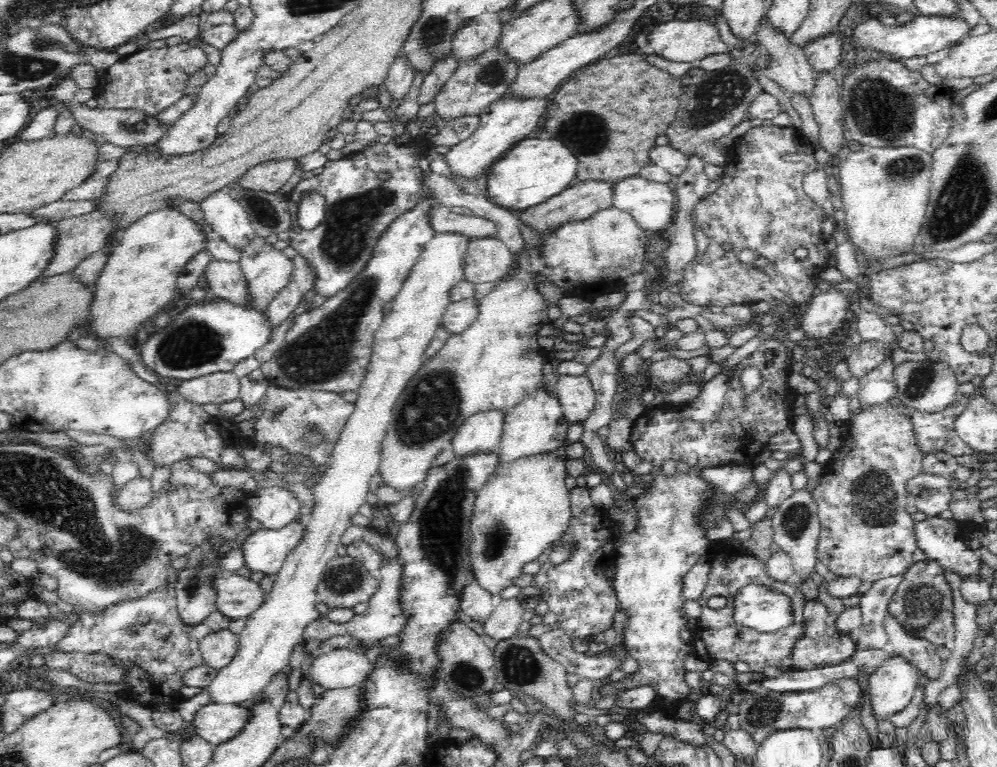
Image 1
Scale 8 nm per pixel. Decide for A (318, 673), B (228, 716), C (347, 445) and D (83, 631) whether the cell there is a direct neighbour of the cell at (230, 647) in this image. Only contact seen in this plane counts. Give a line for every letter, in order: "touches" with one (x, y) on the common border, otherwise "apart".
A: apart
B: apart
C: touches (233, 654)
D: touches (203, 636)

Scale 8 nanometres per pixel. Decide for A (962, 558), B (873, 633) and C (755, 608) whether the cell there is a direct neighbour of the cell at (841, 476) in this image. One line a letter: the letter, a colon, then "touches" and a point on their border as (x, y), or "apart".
A: touches (915, 534)
B: touches (886, 577)
C: apart

